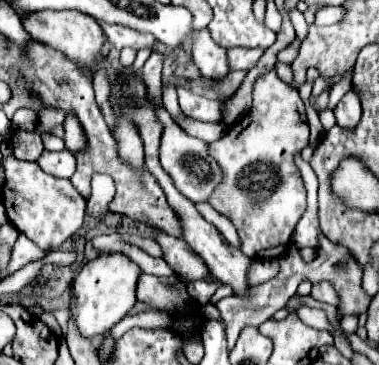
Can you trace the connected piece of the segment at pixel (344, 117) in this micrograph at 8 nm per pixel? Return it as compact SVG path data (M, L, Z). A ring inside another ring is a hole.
M350 90L342 96L342 100L334 108L334 114L336 114L338 126L342 126L342 128L354 128L358 124L362 108L360 108L360 100L354 94L354 90Z

